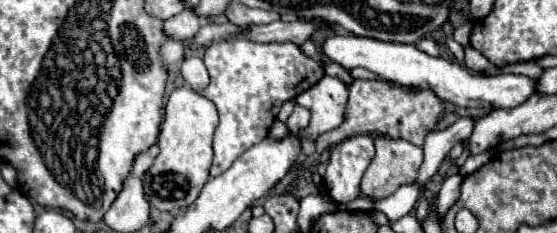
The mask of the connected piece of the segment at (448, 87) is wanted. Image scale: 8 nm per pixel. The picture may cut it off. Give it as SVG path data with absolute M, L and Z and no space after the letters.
M330 36L322 46L324 54L342 64L344 68L368 68L370 72L380 74L386 80L398 82L410 88L426 88L444 102L452 102L454 106L470 106L470 108L516 108L528 100L536 92L536 80L520 74L498 74L486 76L476 74L456 62L448 62L444 58L432 58L418 50L414 44L394 44L382 42L374 38L360 38L360 36Z

